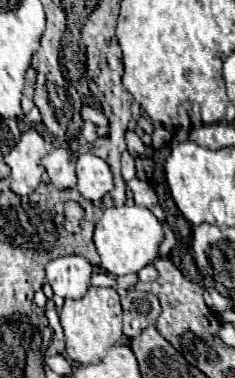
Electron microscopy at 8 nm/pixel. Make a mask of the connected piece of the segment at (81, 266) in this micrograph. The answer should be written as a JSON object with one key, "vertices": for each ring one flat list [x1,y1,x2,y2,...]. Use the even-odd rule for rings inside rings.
{"vertices":[[79,255,71,257,59,257,47,263,45,273,47,281,53,287,57,297,71,297,81,299,85,291,89,289,89,277,91,277,93,265]]}

